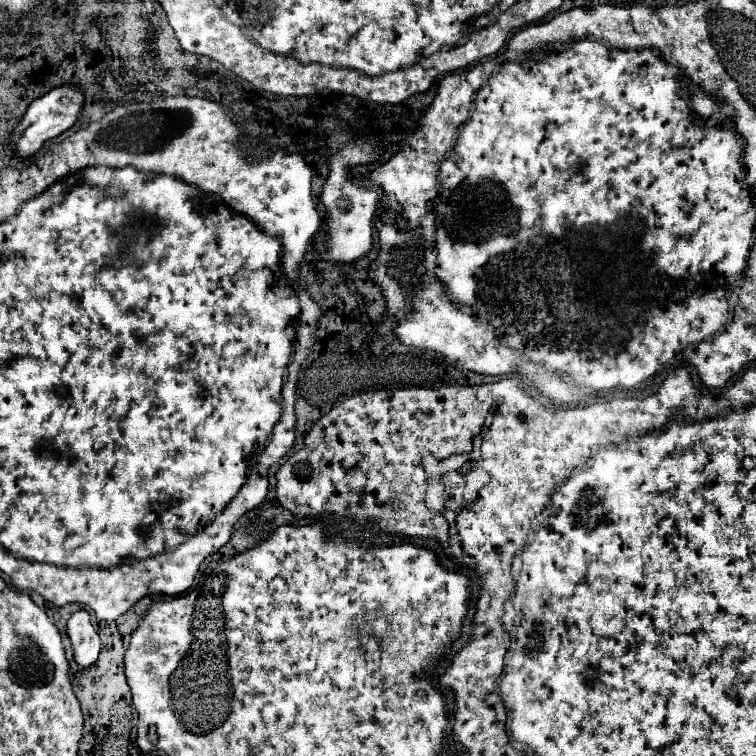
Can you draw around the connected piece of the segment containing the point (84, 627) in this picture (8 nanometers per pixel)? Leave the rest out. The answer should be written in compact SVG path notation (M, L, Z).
M86 610L74 612L66 624L66 634L74 648L74 660L80 666L92 666L100 654L100 636Z

